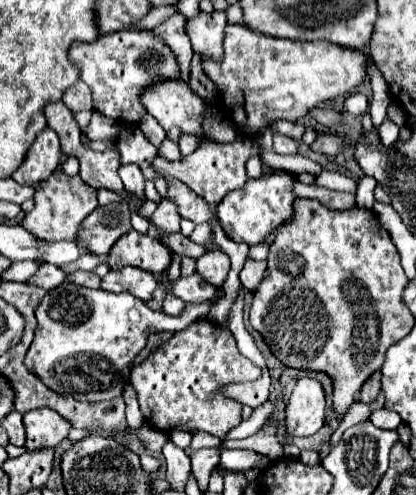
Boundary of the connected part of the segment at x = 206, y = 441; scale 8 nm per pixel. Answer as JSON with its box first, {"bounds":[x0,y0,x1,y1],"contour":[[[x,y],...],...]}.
{"bounds":[185,431,221,457],"contour":[[[203,431],[196,432],[194,436],[192,436],[192,441],[189,446],[185,450],[186,454],[190,457],[192,452],[202,448],[214,448],[218,447],[221,443],[221,439],[218,437],[214,437],[211,434],[208,434]]]}

